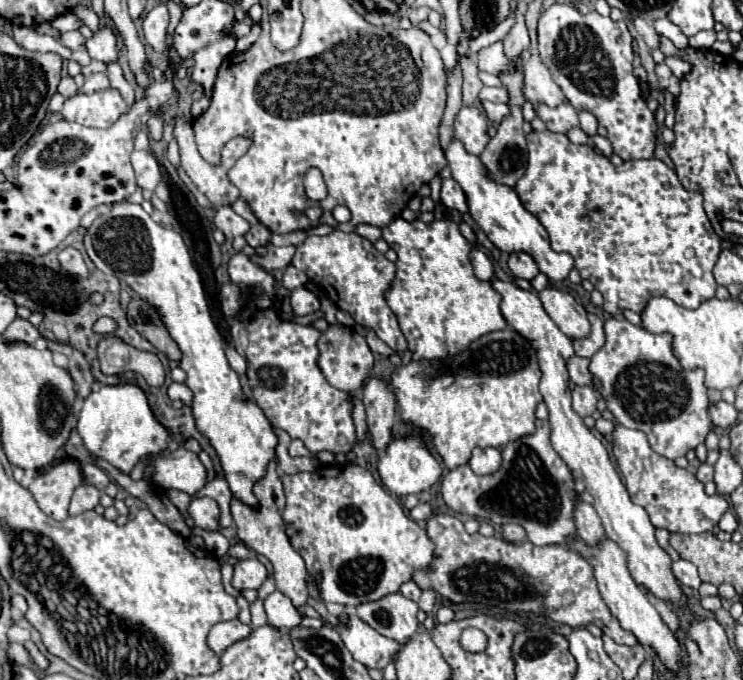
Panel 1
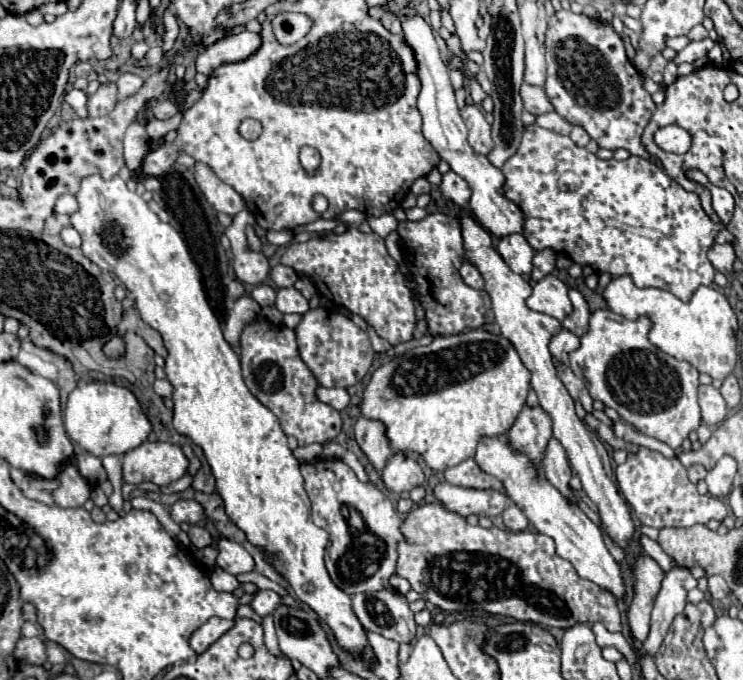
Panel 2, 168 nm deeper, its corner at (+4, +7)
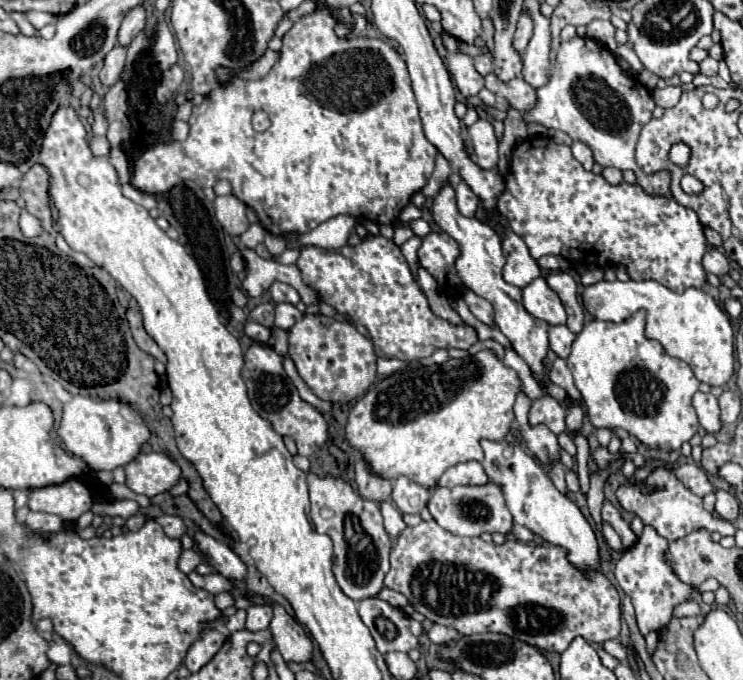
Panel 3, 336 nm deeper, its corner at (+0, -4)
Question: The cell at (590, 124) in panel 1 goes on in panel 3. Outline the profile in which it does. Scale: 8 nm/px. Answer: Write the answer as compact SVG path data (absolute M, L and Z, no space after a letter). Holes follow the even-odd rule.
M573 142L571 150L573 150L573 156L583 164L585 170L591 170L593 168L593 164L595 164L593 162L593 154L591 154L591 150L583 142Z

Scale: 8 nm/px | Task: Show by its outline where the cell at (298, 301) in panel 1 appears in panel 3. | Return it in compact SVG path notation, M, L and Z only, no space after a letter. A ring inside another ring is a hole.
M277 304L275 306L275 326L289 330L295 322L299 322L303 314L293 304Z

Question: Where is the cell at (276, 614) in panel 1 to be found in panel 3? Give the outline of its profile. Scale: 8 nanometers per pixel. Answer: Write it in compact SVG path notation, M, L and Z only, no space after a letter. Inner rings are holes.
M249 606L247 608L247 624L249 632L259 632L269 628L271 622L271 608L269 606Z

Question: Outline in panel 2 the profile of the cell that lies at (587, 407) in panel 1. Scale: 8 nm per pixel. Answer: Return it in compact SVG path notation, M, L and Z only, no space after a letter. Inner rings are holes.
M561 363L557 365L557 373L559 373L559 379L563 381L563 385L567 387L569 395L571 395L575 401L579 401L579 403L585 407L587 413L591 413L591 409L593 409L593 399L591 399L591 395L589 395L589 391L587 391L585 381L579 379L567 365L561 365Z

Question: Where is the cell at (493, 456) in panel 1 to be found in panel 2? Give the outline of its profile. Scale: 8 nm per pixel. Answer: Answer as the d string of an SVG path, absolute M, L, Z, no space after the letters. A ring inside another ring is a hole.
M485 437L477 445L475 461L485 473L501 479L509 499L525 511L525 515L529 517L529 521L535 525L539 533L545 533L555 539L557 553L563 559L571 561L583 579L589 579L597 583L603 591L613 593L617 601L625 601L627 587L621 575L621 567L605 547L601 529L577 505L569 505L565 497L547 479L537 477L537 471L531 467L527 457L511 453L511 447L497 437Z

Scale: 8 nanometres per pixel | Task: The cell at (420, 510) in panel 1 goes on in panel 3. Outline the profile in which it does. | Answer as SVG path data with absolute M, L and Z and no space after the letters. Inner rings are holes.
M383 502L383 504L381 504L381 514L383 514L383 518L385 518L385 530L387 530L387 534L389 534L391 538L397 538L397 536L407 528L405 522L403 522L401 512L399 512L391 502Z

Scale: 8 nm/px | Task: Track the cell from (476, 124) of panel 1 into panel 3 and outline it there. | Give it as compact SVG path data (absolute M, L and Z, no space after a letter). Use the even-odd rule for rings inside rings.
M479 118L473 126L469 126L465 130L465 144L469 150L469 158L485 168L485 170L493 170L497 168L497 138L493 132L493 126L487 118Z

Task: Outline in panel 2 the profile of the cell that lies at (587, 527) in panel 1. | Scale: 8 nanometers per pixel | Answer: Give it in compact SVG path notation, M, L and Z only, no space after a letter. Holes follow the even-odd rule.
M551 439L549 445L547 445L547 453L545 453L545 459L543 459L543 473L545 473L545 479L569 501L569 503L577 503L577 497L575 493L571 491L569 487L569 481L571 481L571 467L569 467L569 461L565 457L565 449L559 445L559 441Z

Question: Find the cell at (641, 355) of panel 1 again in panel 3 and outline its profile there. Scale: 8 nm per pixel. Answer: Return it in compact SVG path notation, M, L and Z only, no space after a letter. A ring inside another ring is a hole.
M641 312L619 324L603 320L587 322L571 346L567 366L575 378L577 390L581 392L583 408L595 428L623 428L653 450L679 450L681 444L689 442L699 430L695 408L691 408L691 396L699 390L699 380L687 364L667 356L657 340L645 336Z

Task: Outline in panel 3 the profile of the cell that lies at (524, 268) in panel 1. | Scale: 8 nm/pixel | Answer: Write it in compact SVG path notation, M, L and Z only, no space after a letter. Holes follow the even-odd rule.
M511 230L503 238L503 254L507 258L507 262L503 266L505 282L523 288L523 284L529 284L531 280L541 276L541 268L529 256L525 242L517 234L513 234Z

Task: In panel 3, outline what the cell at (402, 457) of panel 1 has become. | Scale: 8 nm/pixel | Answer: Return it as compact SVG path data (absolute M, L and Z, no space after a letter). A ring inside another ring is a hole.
M401 476L393 482L391 500L397 504L397 508L403 514L419 514L429 500L429 490L415 484L413 480Z

